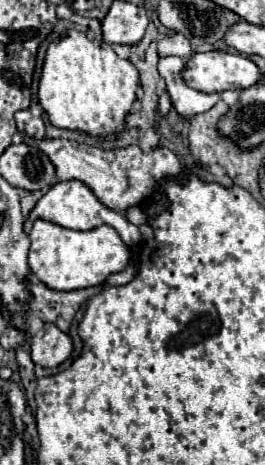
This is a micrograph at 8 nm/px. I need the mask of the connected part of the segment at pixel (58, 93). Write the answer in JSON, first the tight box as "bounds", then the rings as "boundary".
{"bounds":[38,28,138,136],"boundary":[[[72,28],[66,32],[66,36],[48,44],[38,84],[38,102],[48,114],[52,126],[80,130],[90,136],[106,136],[122,130],[124,118],[136,100],[136,88],[138,88],[138,70],[132,66],[130,60],[118,58],[110,46],[94,44],[84,32]]]}

